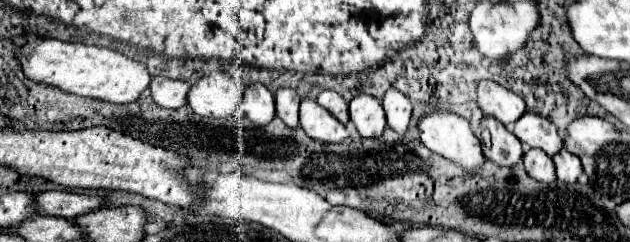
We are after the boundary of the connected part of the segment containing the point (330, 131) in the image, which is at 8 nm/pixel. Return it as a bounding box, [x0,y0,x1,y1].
[300,100,350,144]

